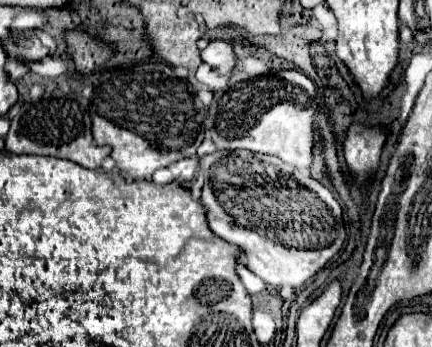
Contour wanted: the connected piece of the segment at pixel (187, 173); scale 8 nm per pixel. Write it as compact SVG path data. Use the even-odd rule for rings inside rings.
M190 157L190 159L182 159L182 161L174 163L174 165L170 165L168 169L170 169L172 175L176 177L176 181L188 183L188 181L194 177L196 167L198 167L198 157Z

